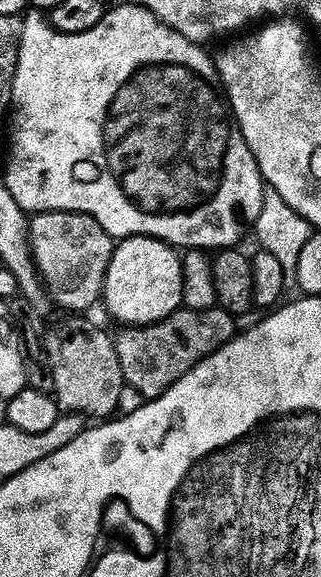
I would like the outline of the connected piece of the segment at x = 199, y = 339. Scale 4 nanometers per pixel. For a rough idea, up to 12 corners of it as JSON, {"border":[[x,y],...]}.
{"border":[[219,305],[114,335],[124,382],[157,399],[230,342]]}

